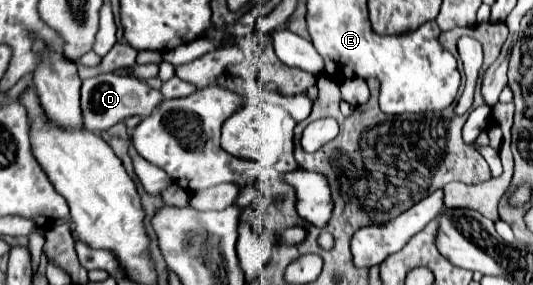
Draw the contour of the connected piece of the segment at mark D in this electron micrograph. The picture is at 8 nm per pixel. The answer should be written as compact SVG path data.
M113 73L85 79L81 87L81 109L83 109L85 129L95 131L95 133L107 131L109 127L113 127L115 123L131 115L147 117L149 113L153 113L153 109L157 109L157 105L161 105L161 101L163 101L161 91L151 89L145 81L135 79L135 77L119 77Z

